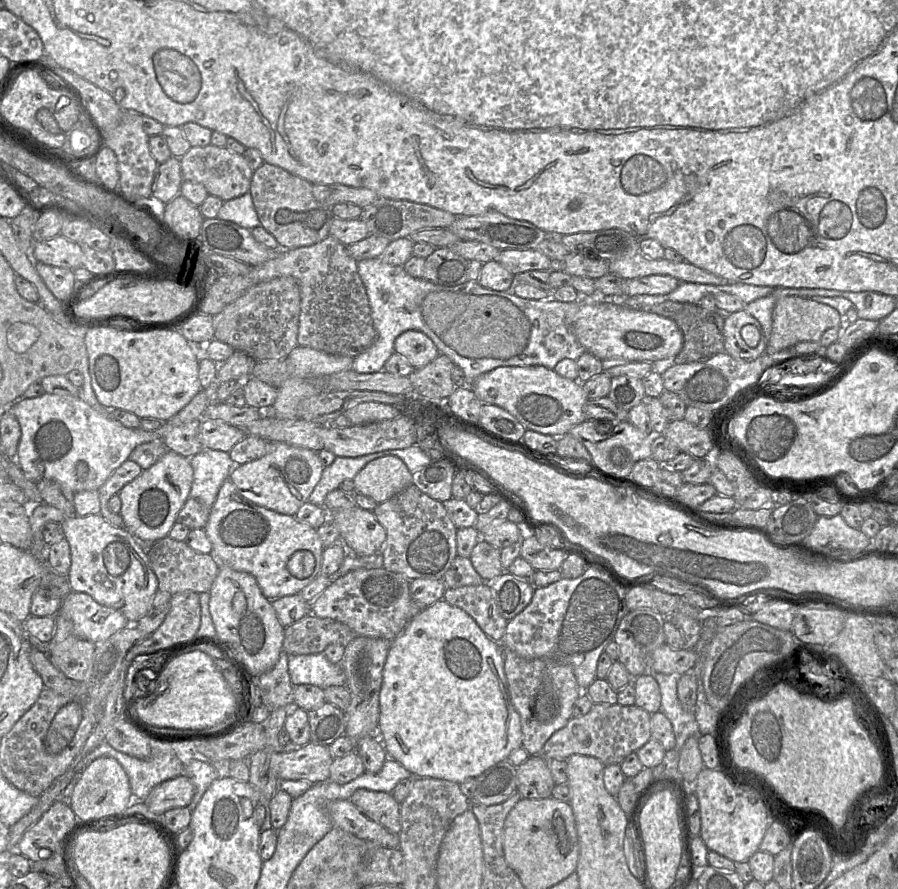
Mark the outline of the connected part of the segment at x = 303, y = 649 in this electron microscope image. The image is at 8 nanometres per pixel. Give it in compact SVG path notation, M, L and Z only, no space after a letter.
M309 613L284 629L283 650L289 655L318 654L330 644L346 646L355 636L347 625Z

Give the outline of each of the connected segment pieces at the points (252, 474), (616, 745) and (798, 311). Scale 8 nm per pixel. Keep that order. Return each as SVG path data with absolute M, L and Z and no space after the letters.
M268 442L266 455L242 465L235 465L229 478L255 504L284 515L295 516L299 508L309 500L323 469L318 452L283 442Z
M593 704L590 711L580 717L571 717L567 724L552 734L537 754L544 760L563 759L574 754L597 758L604 766L618 764L636 752L651 739L650 717L636 705Z
M787 296L777 301L772 313L772 331L766 353L777 353L798 342L819 342L823 333L830 328L840 328L844 318L831 306L814 301L811 298Z

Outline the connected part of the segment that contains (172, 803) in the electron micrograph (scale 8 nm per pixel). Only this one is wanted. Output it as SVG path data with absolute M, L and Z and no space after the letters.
M186 775L155 786L145 800L149 810L156 816L162 816L173 808L187 807L195 794L195 786Z

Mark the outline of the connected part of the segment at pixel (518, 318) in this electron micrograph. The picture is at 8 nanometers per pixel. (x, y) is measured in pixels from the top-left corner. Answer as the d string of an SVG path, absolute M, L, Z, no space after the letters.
M378 258L364 259L357 262L358 273L365 286L368 300L370 303L371 316L374 328L377 332L377 337L374 343L364 352L354 358L352 369L357 373L375 373L384 371L384 364L389 357L395 352L394 342L396 338L405 331L417 330L426 334L436 345L440 354L446 355L455 365L459 366L465 374L465 385L472 389L472 384L481 374L489 372L497 367L503 366L531 366L541 365L549 369L554 369L556 364L565 358L576 360L580 354L585 352L579 344L574 333L574 317L577 315L580 308L585 305L584 299L579 296L574 302L561 302L554 298L550 299L526 299L515 295L512 289L507 291L497 291L481 286L477 281L466 281L456 286L444 286L433 284L424 278L415 278L407 274L403 266L393 266L382 262Z

